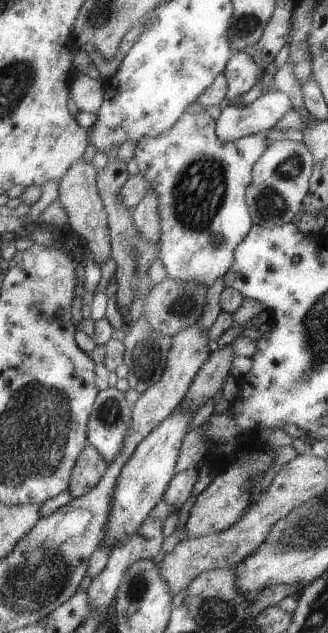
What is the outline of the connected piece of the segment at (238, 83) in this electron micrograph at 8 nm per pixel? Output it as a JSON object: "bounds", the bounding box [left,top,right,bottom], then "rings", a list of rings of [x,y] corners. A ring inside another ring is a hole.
{"bounds":[224,51,264,100],"rings":[[[246,51],[237,52],[233,58],[230,58],[229,64],[225,69],[224,75],[229,82],[227,100],[237,100],[237,98],[249,92],[262,78],[264,69],[251,58]]]}

